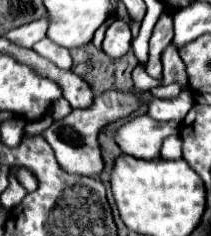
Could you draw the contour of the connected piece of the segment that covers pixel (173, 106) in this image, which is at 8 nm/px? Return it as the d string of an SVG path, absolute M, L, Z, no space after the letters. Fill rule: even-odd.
M183 88L181 94L177 98L171 98L171 100L151 98L147 104L147 114L153 120L177 120L177 122L181 122L193 104L195 104L195 100L193 100L191 90Z

